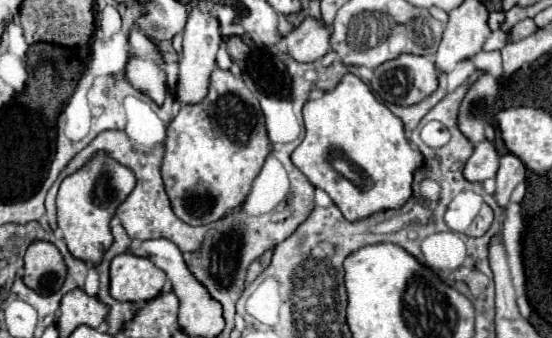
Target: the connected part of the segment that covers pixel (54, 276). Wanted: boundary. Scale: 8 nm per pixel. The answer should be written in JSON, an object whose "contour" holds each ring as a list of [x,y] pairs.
{"contour":[[[34,241],[24,255],[24,285],[40,295],[60,291],[66,279],[66,265],[60,251],[48,241]]]}

